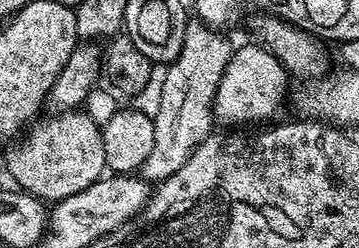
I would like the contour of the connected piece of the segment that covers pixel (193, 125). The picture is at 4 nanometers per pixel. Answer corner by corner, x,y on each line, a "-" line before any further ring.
192,19
185,24
182,49
165,68
167,71
160,85
156,113
152,115
154,144
140,170
145,182
161,183
176,174
196,146
209,136
211,125
214,125
216,89
233,52
233,45
202,21

